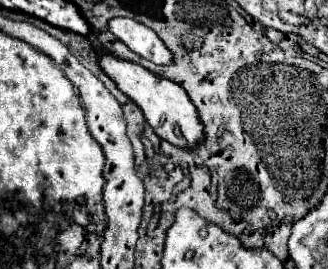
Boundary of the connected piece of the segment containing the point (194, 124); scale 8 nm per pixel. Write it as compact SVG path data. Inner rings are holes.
M104 53L100 57L100 65L108 73L108 77L118 85L118 89L122 93L126 93L142 109L146 121L150 123L150 127L154 129L154 133L158 137L170 141L172 145L176 145L180 149L194 149L198 143L202 143L202 139L206 137L204 125L202 125L198 111L194 109L188 93L178 83L168 81L160 75L154 75L136 63L120 61L108 53Z

